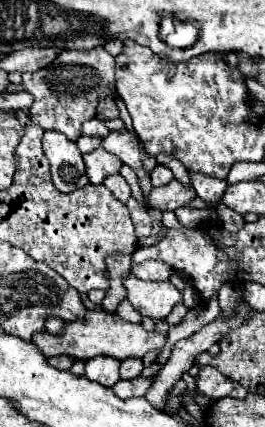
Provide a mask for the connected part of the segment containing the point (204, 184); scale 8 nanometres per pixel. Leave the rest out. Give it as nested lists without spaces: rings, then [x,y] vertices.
[[[189,172],[189,176],[191,176],[191,184],[193,184],[199,198],[203,198],[205,202],[211,202],[213,206],[221,204],[221,198],[227,188],[225,180],[217,180],[217,178],[205,176],[201,172]]]

